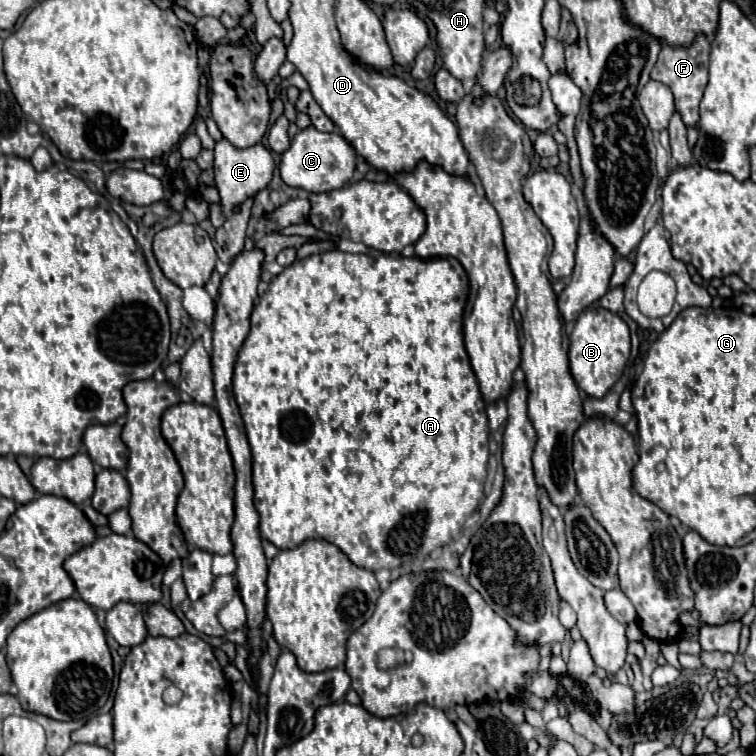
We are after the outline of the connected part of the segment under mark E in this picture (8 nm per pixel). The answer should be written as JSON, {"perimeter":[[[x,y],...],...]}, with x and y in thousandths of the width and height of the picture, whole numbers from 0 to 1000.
{"perimeter":[[[294,181],[283,194],[283,234],[286,234],[286,247],[291,253],[291,261],[294,261],[294,279],[307,282],[310,271],[325,266],[328,261],[339,258],[344,250],[349,250],[360,237],[362,221],[365,216],[357,200],[347,189],[339,189],[325,197],[315,197],[302,184]]]}

